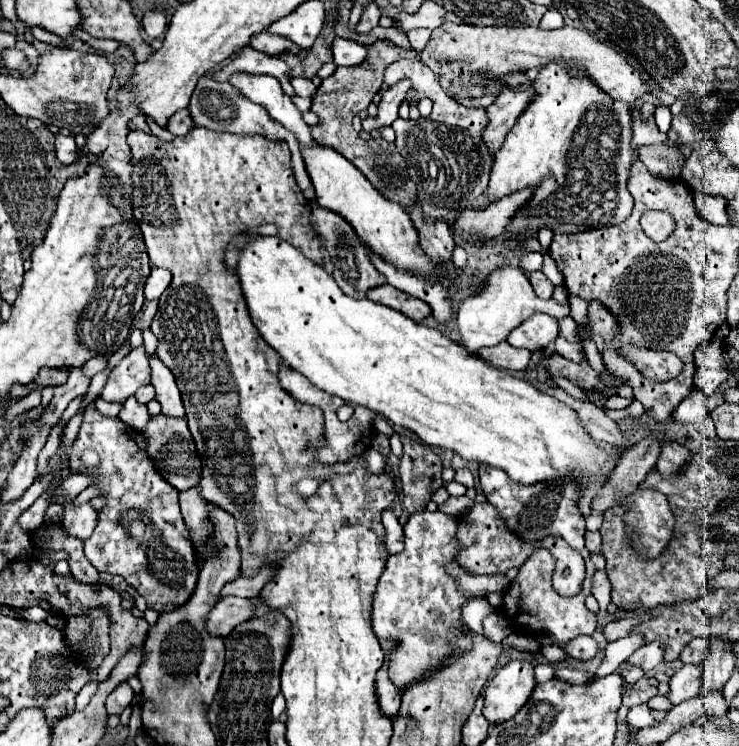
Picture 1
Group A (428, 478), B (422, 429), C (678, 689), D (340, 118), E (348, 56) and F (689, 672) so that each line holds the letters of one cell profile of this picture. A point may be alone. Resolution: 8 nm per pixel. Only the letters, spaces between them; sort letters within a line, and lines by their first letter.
A
B
C F
D
E

